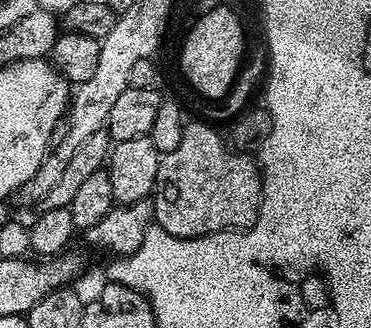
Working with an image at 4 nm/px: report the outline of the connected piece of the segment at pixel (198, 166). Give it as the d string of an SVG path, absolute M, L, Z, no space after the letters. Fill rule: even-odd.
M187 123L176 150L159 159L152 193L153 223L180 238L251 228L262 201L262 174L247 153L228 146L209 123Z

